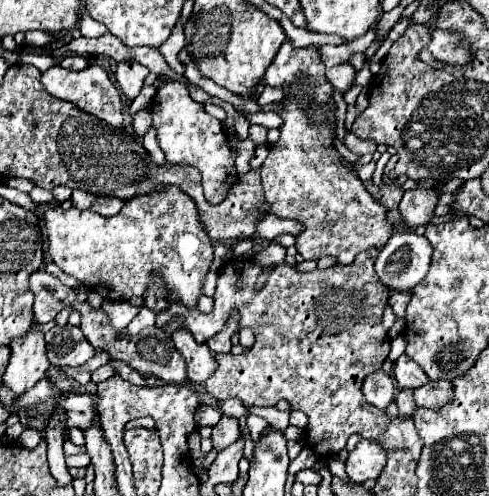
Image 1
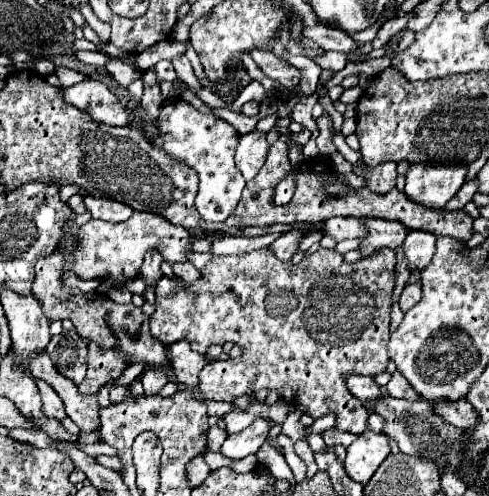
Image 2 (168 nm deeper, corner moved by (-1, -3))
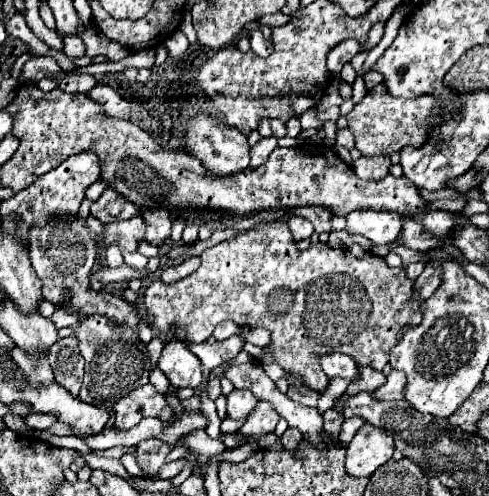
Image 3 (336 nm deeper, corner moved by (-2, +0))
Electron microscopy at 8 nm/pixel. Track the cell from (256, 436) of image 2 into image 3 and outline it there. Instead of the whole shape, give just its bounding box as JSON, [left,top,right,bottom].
[241,402,279,440]

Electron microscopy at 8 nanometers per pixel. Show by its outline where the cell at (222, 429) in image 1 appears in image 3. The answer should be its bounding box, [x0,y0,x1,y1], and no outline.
[227,390,259,420]

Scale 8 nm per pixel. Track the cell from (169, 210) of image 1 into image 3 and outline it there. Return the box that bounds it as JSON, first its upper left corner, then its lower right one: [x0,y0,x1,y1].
[105,216,143,252]

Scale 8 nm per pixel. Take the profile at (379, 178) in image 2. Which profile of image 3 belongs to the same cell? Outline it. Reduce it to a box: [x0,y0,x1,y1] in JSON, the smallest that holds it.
[353,156,391,180]

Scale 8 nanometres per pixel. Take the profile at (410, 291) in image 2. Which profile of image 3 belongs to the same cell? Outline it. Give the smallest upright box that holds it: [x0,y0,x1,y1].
[415,262,441,298]

